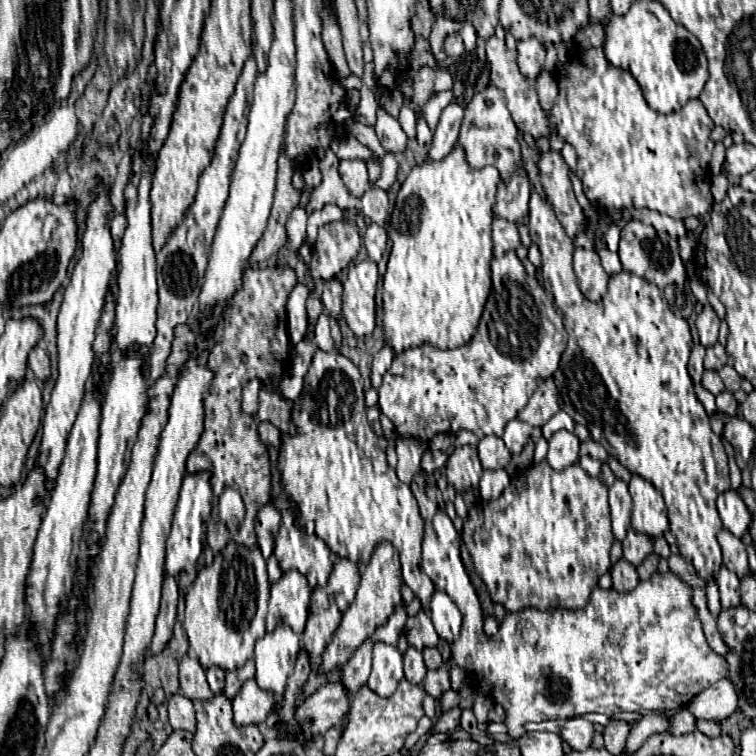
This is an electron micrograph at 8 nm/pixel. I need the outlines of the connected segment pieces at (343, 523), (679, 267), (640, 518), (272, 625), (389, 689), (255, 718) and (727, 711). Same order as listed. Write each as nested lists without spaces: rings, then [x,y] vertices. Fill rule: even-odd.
[[[316,351],[312,365],[306,373],[304,389],[298,399],[294,401],[290,413],[296,433],[294,435],[282,433],[280,437],[282,445],[278,451],[278,469],[282,475],[284,493],[288,495],[290,501],[296,503],[292,507],[292,513],[296,515],[296,525],[306,529],[308,523],[314,523],[316,535],[322,537],[338,557],[348,559],[352,563],[368,563],[372,549],[382,541],[390,541],[400,555],[402,581],[422,601],[422,609],[428,611],[428,597],[432,597],[434,593],[434,583],[422,571],[420,543],[424,535],[424,521],[420,517],[418,503],[410,491],[410,485],[402,483],[396,477],[396,471],[386,461],[386,453],[380,451],[376,443],[378,437],[372,433],[366,421],[362,377],[358,367],[340,351],[330,353]]]
[[[628,221],[626,223],[626,227],[622,229],[620,253],[618,255],[620,255],[624,269],[628,269],[630,273],[634,273],[642,279],[648,279],[650,283],[658,285],[660,289],[664,289],[670,283],[684,283],[686,281],[684,263],[682,263],[680,253],[678,253],[678,243],[674,239],[670,241],[670,239],[658,235],[652,225],[646,225],[642,221]],[[626,235],[634,235],[634,239],[628,241]]]
[[[632,475],[630,495],[632,495],[632,501],[634,501],[634,507],[632,507],[632,529],[636,529],[638,533],[648,533],[652,539],[660,537],[668,529],[668,513],[666,513],[666,505],[664,505],[662,493],[650,481],[642,479],[640,475]]]
[[[296,569],[284,573],[276,583],[272,583],[266,631],[272,631],[284,623],[290,625],[296,635],[300,635],[308,621],[310,597],[312,591],[308,579],[302,573]]]
[[[376,643],[368,687],[380,697],[390,697],[402,677],[402,653],[398,651],[398,647],[388,643]]]
[[[254,679],[246,681],[242,689],[236,693],[232,699],[232,709],[234,709],[234,723],[240,725],[258,725],[266,721],[268,713],[272,711],[274,705],[274,695],[260,689]]]
[[[720,679],[716,685],[698,693],[690,703],[688,709],[698,719],[716,719],[722,721],[732,715],[738,707],[738,695],[730,679]]]

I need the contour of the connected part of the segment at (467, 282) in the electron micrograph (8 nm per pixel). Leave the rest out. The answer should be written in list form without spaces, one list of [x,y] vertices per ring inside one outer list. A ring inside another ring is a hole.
[[[458,145],[452,149],[452,153],[448,153],[448,157],[444,157],[444,161],[424,161],[422,165],[416,165],[410,175],[406,177],[406,181],[402,183],[400,191],[398,191],[398,199],[396,199],[396,207],[390,219],[390,239],[392,239],[392,251],[390,251],[390,259],[388,259],[388,269],[384,273],[384,291],[382,291],[382,325],[384,325],[384,337],[386,337],[386,345],[390,345],[394,349],[394,353],[402,353],[406,349],[412,347],[420,347],[424,343],[438,347],[438,349],[456,349],[464,343],[468,343],[472,339],[472,335],[476,333],[486,297],[492,289],[492,281],[490,281],[490,261],[492,261],[492,205],[494,205],[494,197],[496,197],[496,187],[500,183],[500,175],[496,173],[496,167],[484,167],[484,169],[472,169],[466,161],[464,161],[464,149],[460,149]]]

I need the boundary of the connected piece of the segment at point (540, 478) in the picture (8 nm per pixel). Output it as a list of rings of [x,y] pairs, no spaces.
[[[542,461],[530,467],[522,477],[514,479],[498,499],[478,501],[465,520],[461,539],[494,603],[502,603],[508,611],[526,607],[580,609],[588,603],[600,575],[608,573],[612,567],[610,547],[614,535],[610,527],[608,487],[598,477],[590,477],[578,463],[564,471],[554,471]]]

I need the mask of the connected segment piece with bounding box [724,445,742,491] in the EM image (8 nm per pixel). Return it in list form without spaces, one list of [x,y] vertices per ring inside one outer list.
[[[724,445],[726,448],[726,453],[728,455],[728,464],[729,464],[729,477],[731,481],[731,488],[735,491],[738,491],[740,486],[742,485],[741,479],[741,470],[736,464],[734,457],[734,450],[730,445]]]

